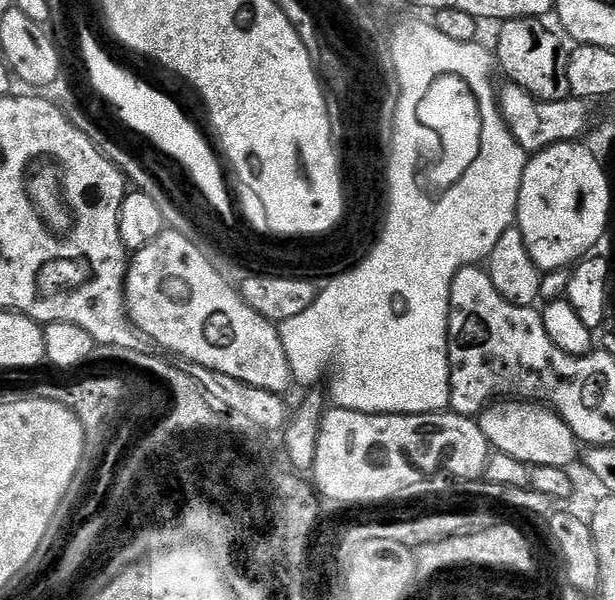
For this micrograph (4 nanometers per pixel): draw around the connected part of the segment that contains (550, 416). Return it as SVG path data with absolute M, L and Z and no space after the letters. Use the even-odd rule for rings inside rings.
M500 399L488 405L477 420L494 452L513 455L513 459L521 459L521 463L525 463L528 467L540 465L567 469L574 461L576 464L581 445L575 432L545 405ZM575 452L577 452L576 457Z

